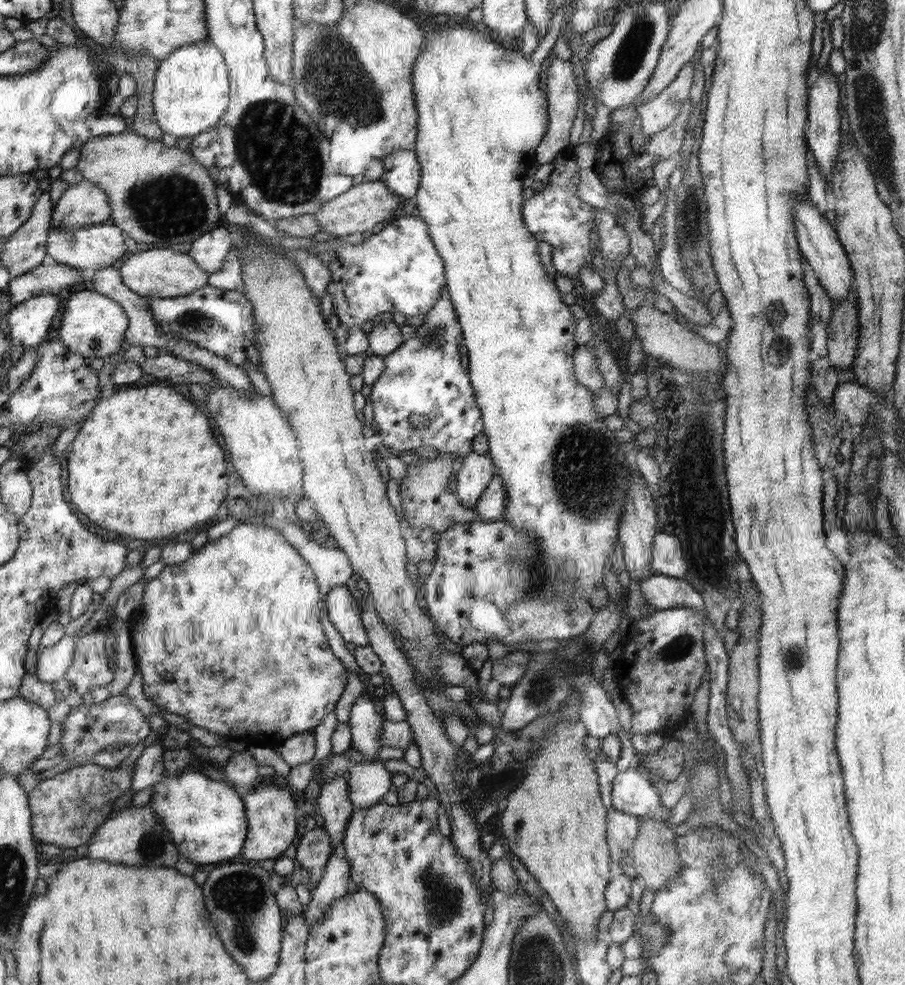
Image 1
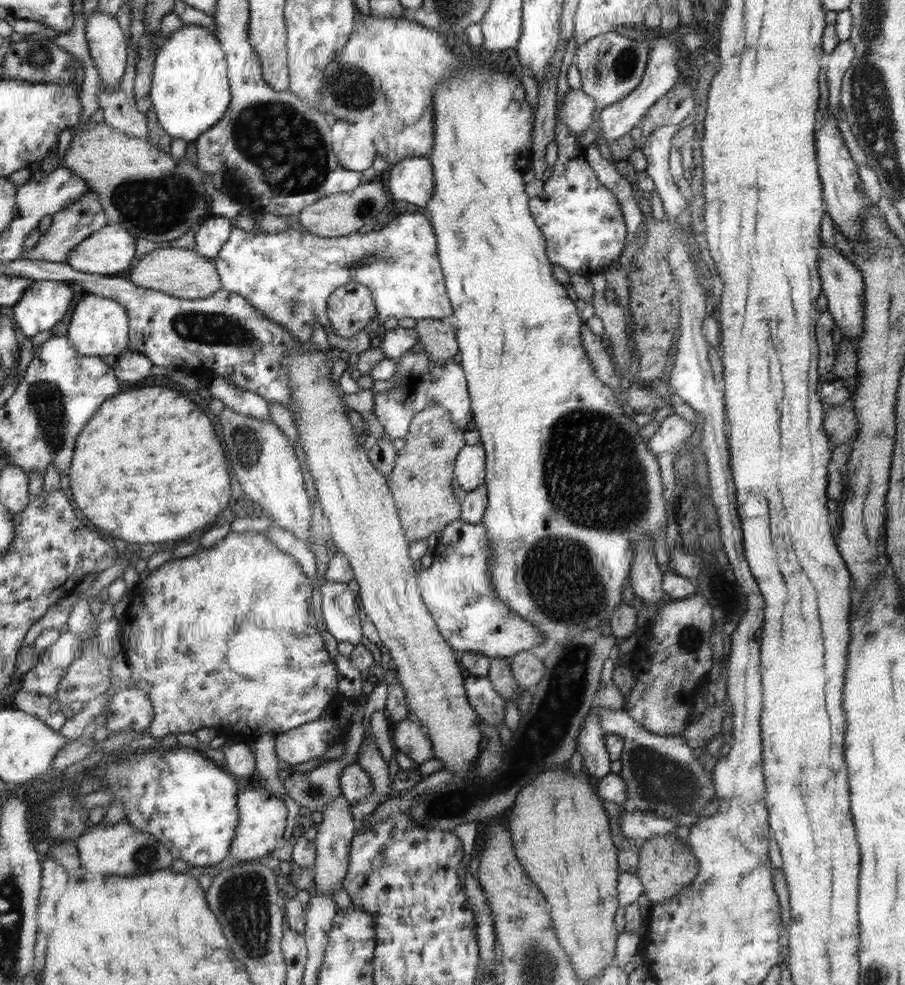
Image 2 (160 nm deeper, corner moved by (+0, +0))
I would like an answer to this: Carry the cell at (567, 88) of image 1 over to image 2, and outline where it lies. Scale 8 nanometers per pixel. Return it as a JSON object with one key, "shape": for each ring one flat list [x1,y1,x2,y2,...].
{"shape":[[581,88,574,91,569,89,562,99,558,117,573,133,583,133,594,123,594,108,597,106,598,103]]}

